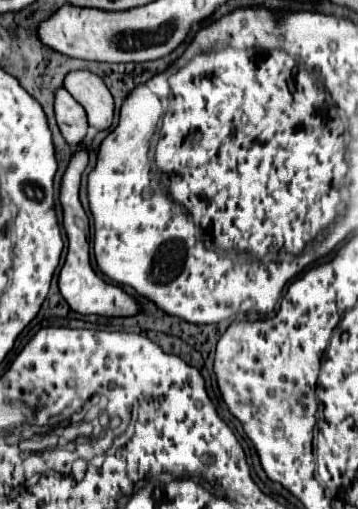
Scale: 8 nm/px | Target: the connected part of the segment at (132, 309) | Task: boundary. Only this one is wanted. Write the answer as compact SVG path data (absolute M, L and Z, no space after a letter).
M77 146L75 156L71 158L71 162L67 166L67 172L63 174L61 196L59 196L61 206L63 206L63 224L65 224L67 238L69 238L69 252L67 252L65 264L61 266L61 272L59 272L59 290L61 290L63 298L67 300L67 304L71 306L71 310L75 310L79 314L97 314L97 316L107 316L107 318L135 316L135 314L143 312L141 302L131 298L121 286L99 278L89 262L89 218L79 200L81 174L87 170L87 166L89 166L89 156L83 146Z

